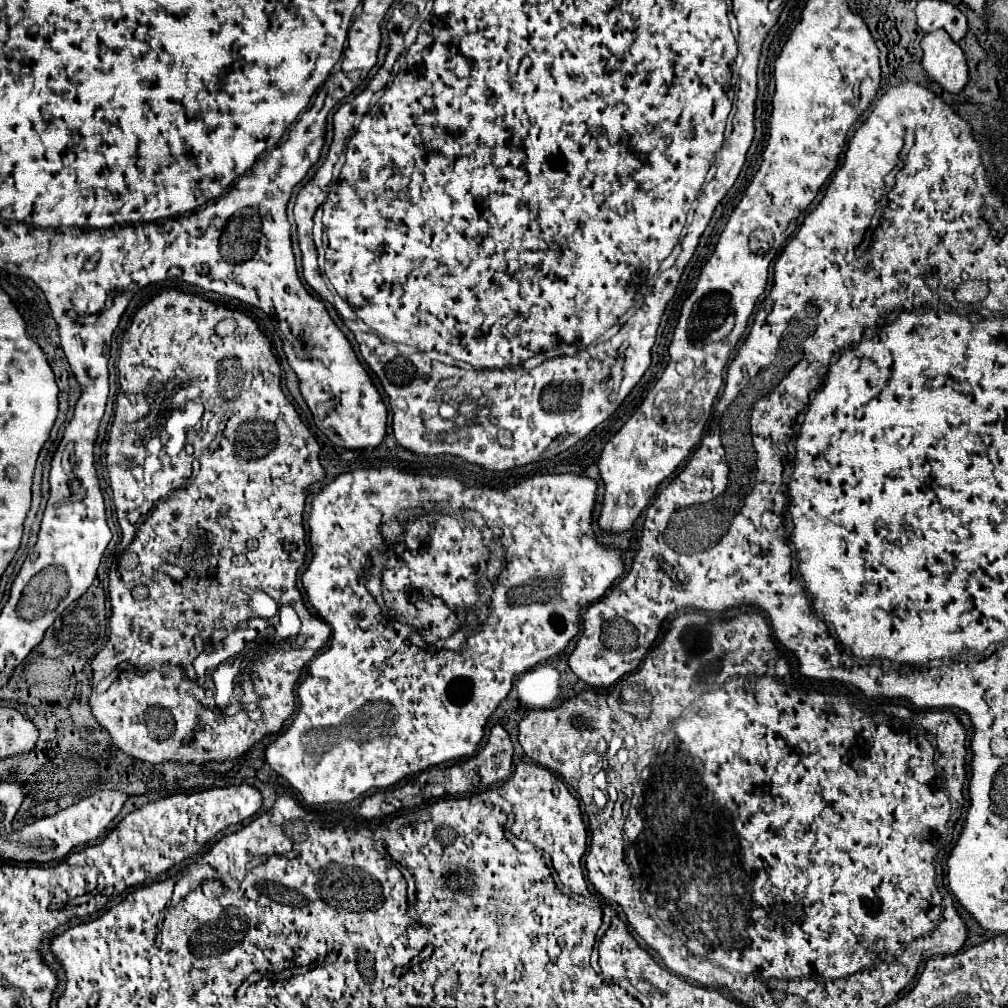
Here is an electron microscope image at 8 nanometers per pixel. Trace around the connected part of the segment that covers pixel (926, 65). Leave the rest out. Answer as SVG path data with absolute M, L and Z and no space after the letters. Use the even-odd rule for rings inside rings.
M937 29L923 35L921 49L921 65L927 75L937 81L945 91L959 93L969 79L961 47L951 41L951 37L943 29Z

